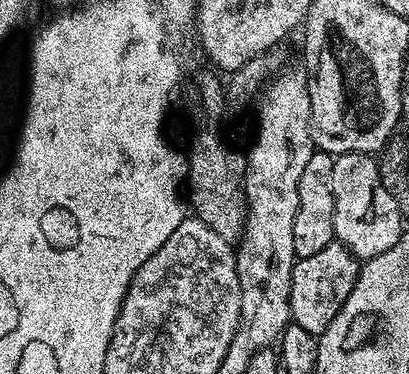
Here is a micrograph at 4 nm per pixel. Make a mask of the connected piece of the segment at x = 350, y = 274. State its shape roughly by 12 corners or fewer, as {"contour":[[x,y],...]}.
{"contour":[[344,245],[298,258],[292,322],[323,333],[357,283]]}

